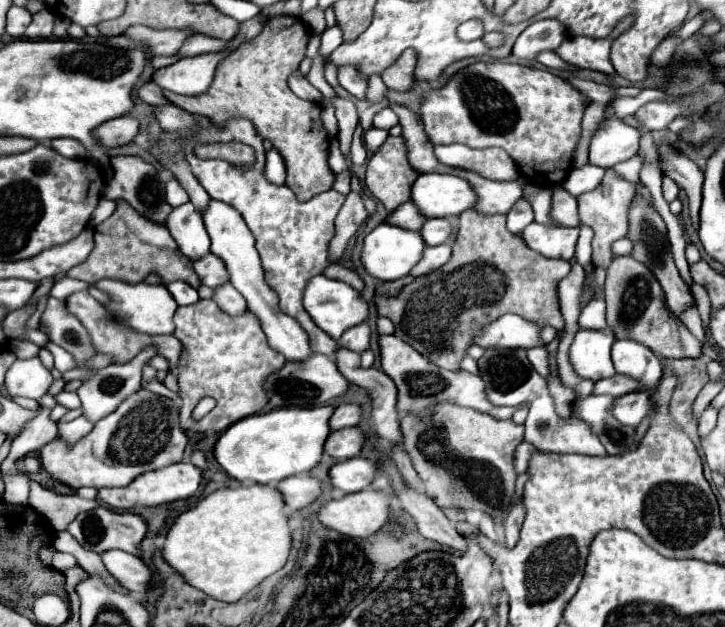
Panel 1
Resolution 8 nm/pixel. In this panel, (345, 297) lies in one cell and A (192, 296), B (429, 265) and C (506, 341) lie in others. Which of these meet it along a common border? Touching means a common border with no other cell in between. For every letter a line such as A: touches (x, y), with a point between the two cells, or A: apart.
A: apart
B: apart
C: apart

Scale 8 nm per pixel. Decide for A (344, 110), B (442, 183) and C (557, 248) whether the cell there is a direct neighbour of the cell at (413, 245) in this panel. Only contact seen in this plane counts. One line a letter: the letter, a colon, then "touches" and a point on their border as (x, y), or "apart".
A: apart
B: apart
C: apart

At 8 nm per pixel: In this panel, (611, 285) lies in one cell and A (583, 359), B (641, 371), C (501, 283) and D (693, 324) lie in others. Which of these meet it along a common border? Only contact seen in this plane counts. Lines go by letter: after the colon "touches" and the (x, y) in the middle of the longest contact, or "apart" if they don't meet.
A: touches (612, 332)
B: touches (639, 342)
C: apart
D: touches (689, 330)

